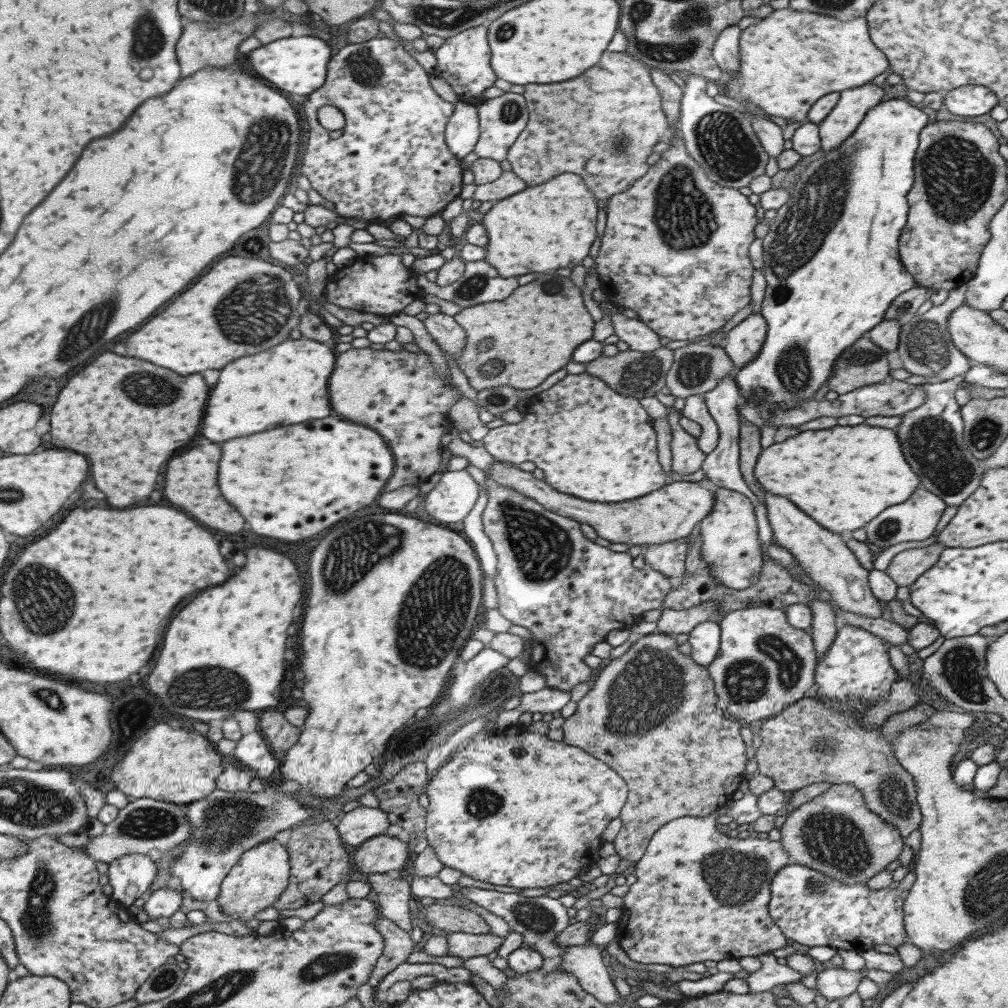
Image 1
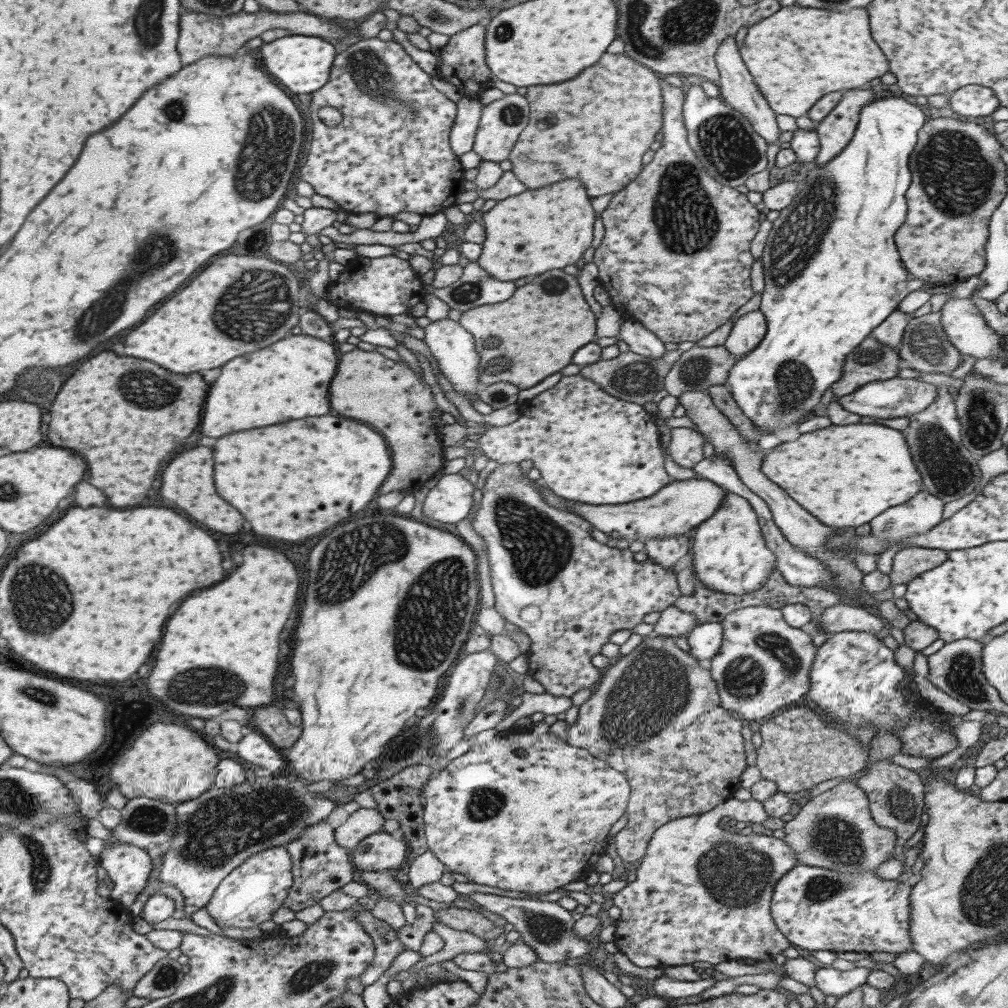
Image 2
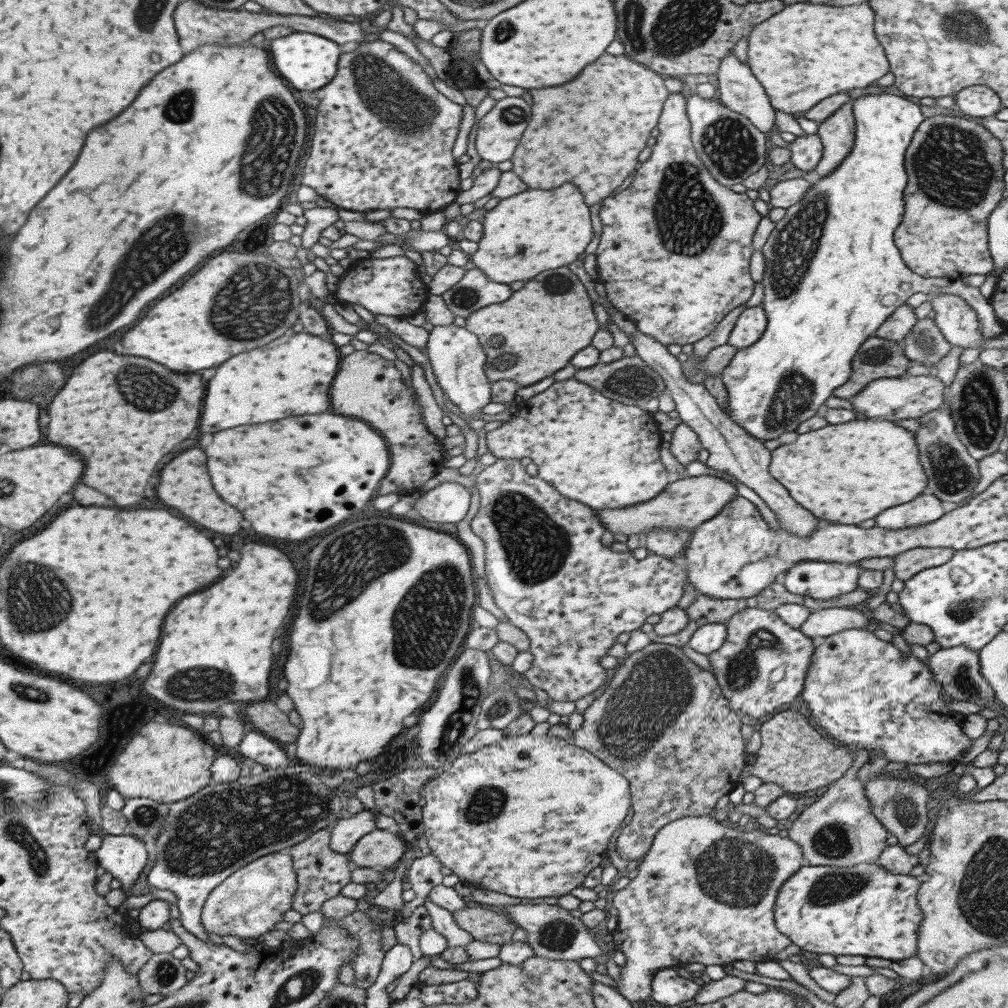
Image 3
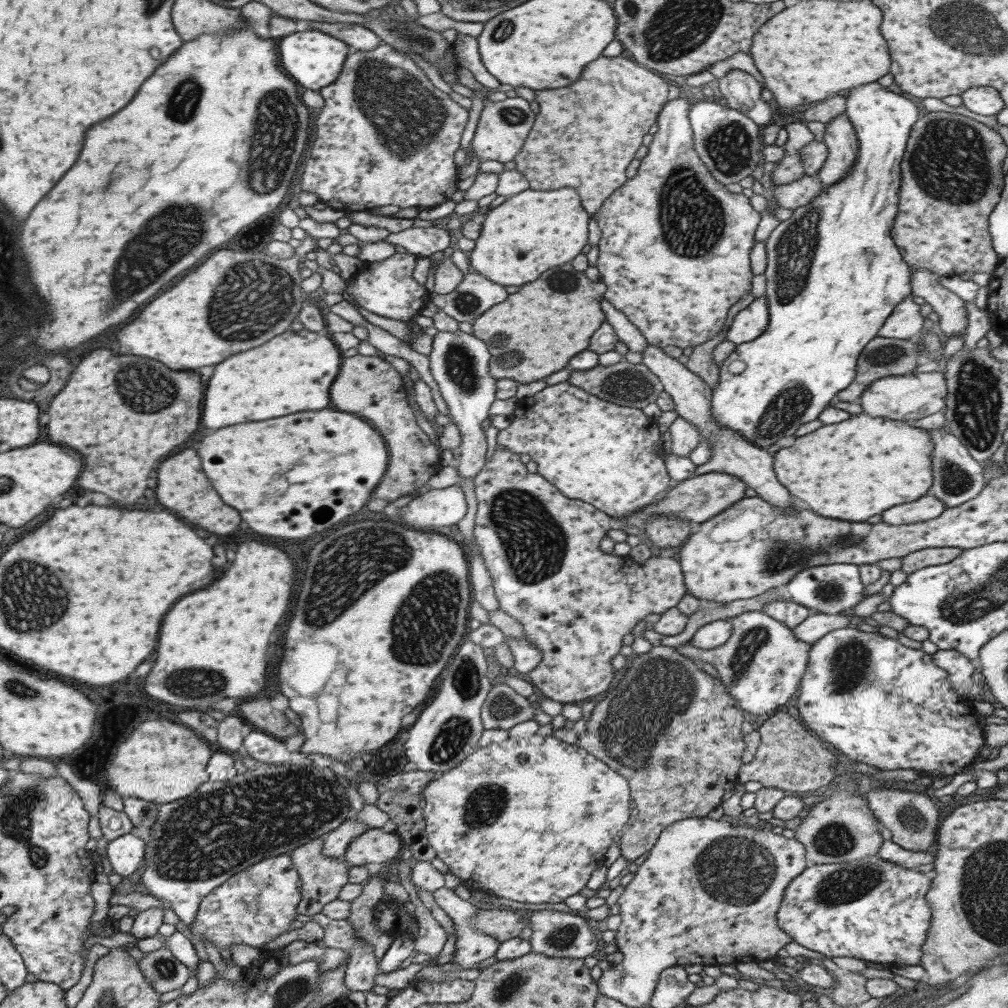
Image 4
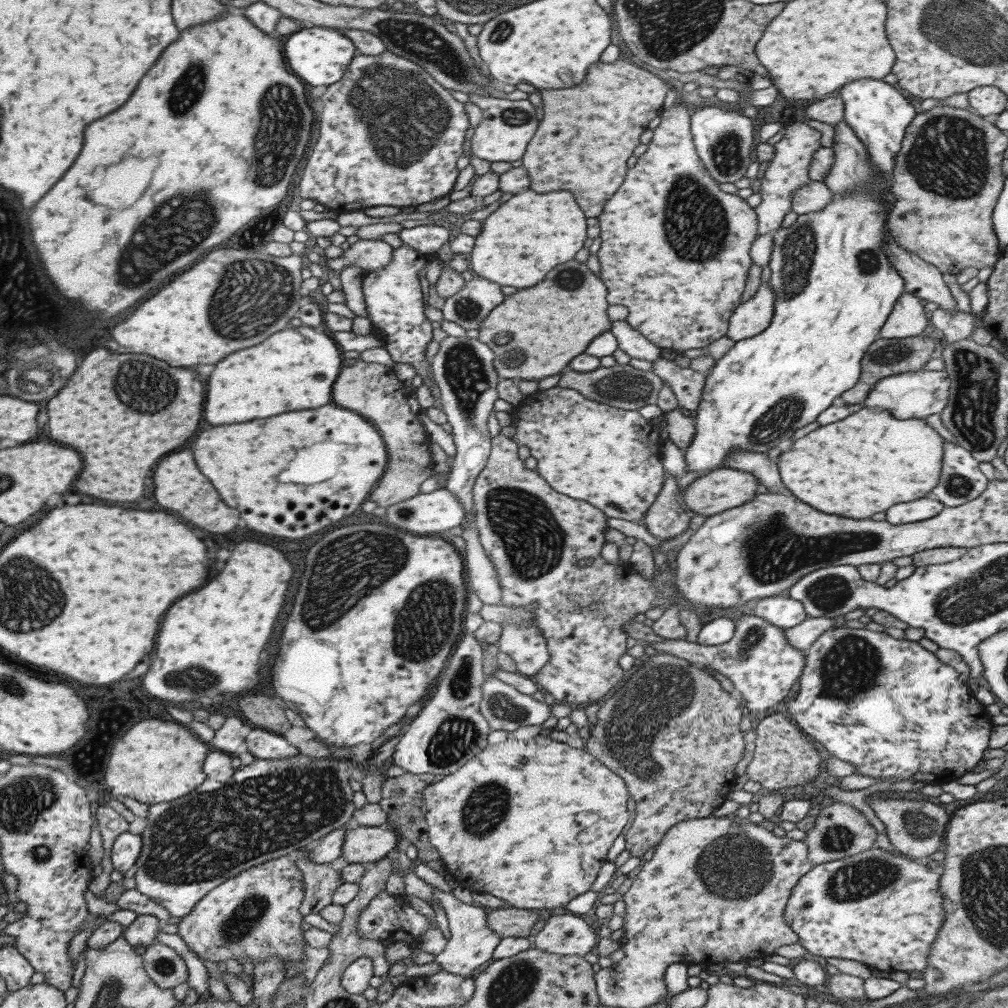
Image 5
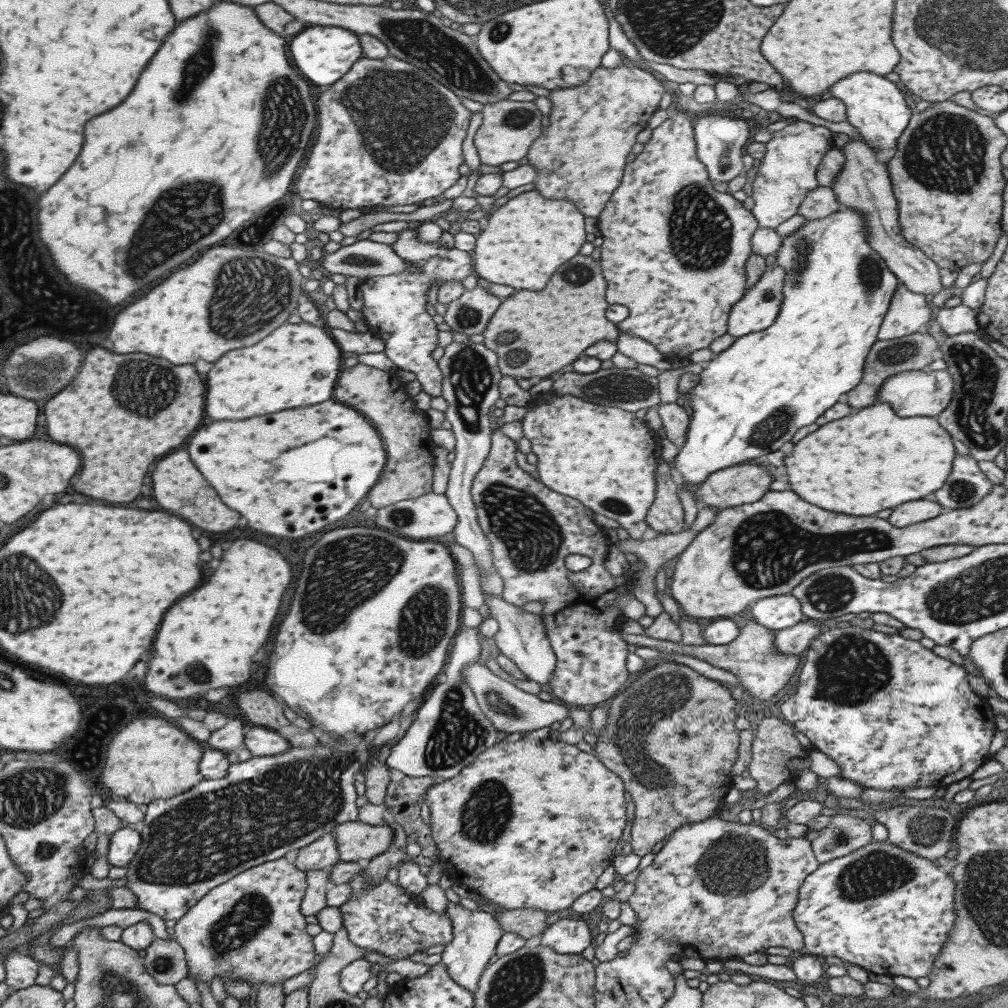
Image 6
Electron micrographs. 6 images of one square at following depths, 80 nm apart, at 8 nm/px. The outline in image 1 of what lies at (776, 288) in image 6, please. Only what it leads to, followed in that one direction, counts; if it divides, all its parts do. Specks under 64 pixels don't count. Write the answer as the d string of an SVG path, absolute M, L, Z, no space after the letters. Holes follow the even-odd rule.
M751 313L731 328L721 343L727 358L733 362L733 372L753 361L761 350L766 322L760 313Z

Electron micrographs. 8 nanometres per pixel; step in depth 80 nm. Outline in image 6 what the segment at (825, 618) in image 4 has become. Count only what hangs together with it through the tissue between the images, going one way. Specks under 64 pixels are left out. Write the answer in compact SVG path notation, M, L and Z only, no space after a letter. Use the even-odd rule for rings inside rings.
M811 620L799 621L789 628L774 631L773 646L784 655L799 656L818 634L819 625Z

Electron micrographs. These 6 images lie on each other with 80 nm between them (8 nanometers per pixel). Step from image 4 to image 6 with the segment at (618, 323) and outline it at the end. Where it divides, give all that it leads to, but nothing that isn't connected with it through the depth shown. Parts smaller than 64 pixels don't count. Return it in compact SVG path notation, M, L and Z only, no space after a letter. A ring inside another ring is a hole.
M619 331L616 336L616 351L623 356L628 356L637 364L649 365L658 372L671 369L671 357L666 357L646 340L633 336L623 331Z

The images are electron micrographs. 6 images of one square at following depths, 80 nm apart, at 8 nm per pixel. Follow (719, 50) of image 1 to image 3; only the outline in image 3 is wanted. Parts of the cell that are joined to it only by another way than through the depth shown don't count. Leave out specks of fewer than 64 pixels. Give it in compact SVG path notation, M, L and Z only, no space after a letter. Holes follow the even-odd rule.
M727 53L719 59L716 76L716 99L729 110L746 116L759 132L769 135L773 131L776 110L769 104L763 87L753 76L751 69L746 64L741 63L732 53Z

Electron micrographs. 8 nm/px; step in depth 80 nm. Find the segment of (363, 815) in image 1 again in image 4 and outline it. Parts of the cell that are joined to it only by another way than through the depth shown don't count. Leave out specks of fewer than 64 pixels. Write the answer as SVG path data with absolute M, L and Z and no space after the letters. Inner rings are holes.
M345 819L337 828L330 830L323 836L321 856L335 859L343 856L345 849L351 843L351 839L367 829L368 826L357 819Z

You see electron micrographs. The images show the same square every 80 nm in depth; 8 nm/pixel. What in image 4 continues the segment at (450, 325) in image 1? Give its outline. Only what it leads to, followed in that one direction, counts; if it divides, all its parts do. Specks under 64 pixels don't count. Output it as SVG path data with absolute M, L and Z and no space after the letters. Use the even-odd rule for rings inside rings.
M438 331L433 335L429 358L431 378L437 383L441 398L449 410L450 423L457 428L461 443L457 448L457 476L474 478L478 470L486 463L485 435L480 424L487 418L487 410L495 400L496 381L489 375L489 351L484 342L475 338L471 333Z

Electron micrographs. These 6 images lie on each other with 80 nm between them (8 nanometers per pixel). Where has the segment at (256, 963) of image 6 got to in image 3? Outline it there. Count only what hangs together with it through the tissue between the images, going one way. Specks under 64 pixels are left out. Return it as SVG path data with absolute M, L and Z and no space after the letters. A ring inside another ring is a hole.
M286 851L261 856L233 872L207 895L201 908L200 923L204 930L220 937L229 934L258 941L261 934L272 930L276 923L283 922L283 913L291 910L295 888L297 878Z

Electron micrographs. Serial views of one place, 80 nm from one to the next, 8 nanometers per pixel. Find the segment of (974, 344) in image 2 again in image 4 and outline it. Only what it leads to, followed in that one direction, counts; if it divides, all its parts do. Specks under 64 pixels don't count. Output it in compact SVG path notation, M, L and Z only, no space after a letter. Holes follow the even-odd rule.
M909 266L911 296L923 298L931 306L931 310L938 316L939 330L945 336L964 334L967 326L967 312L965 303L956 294L939 286L934 272L927 272L924 268Z

